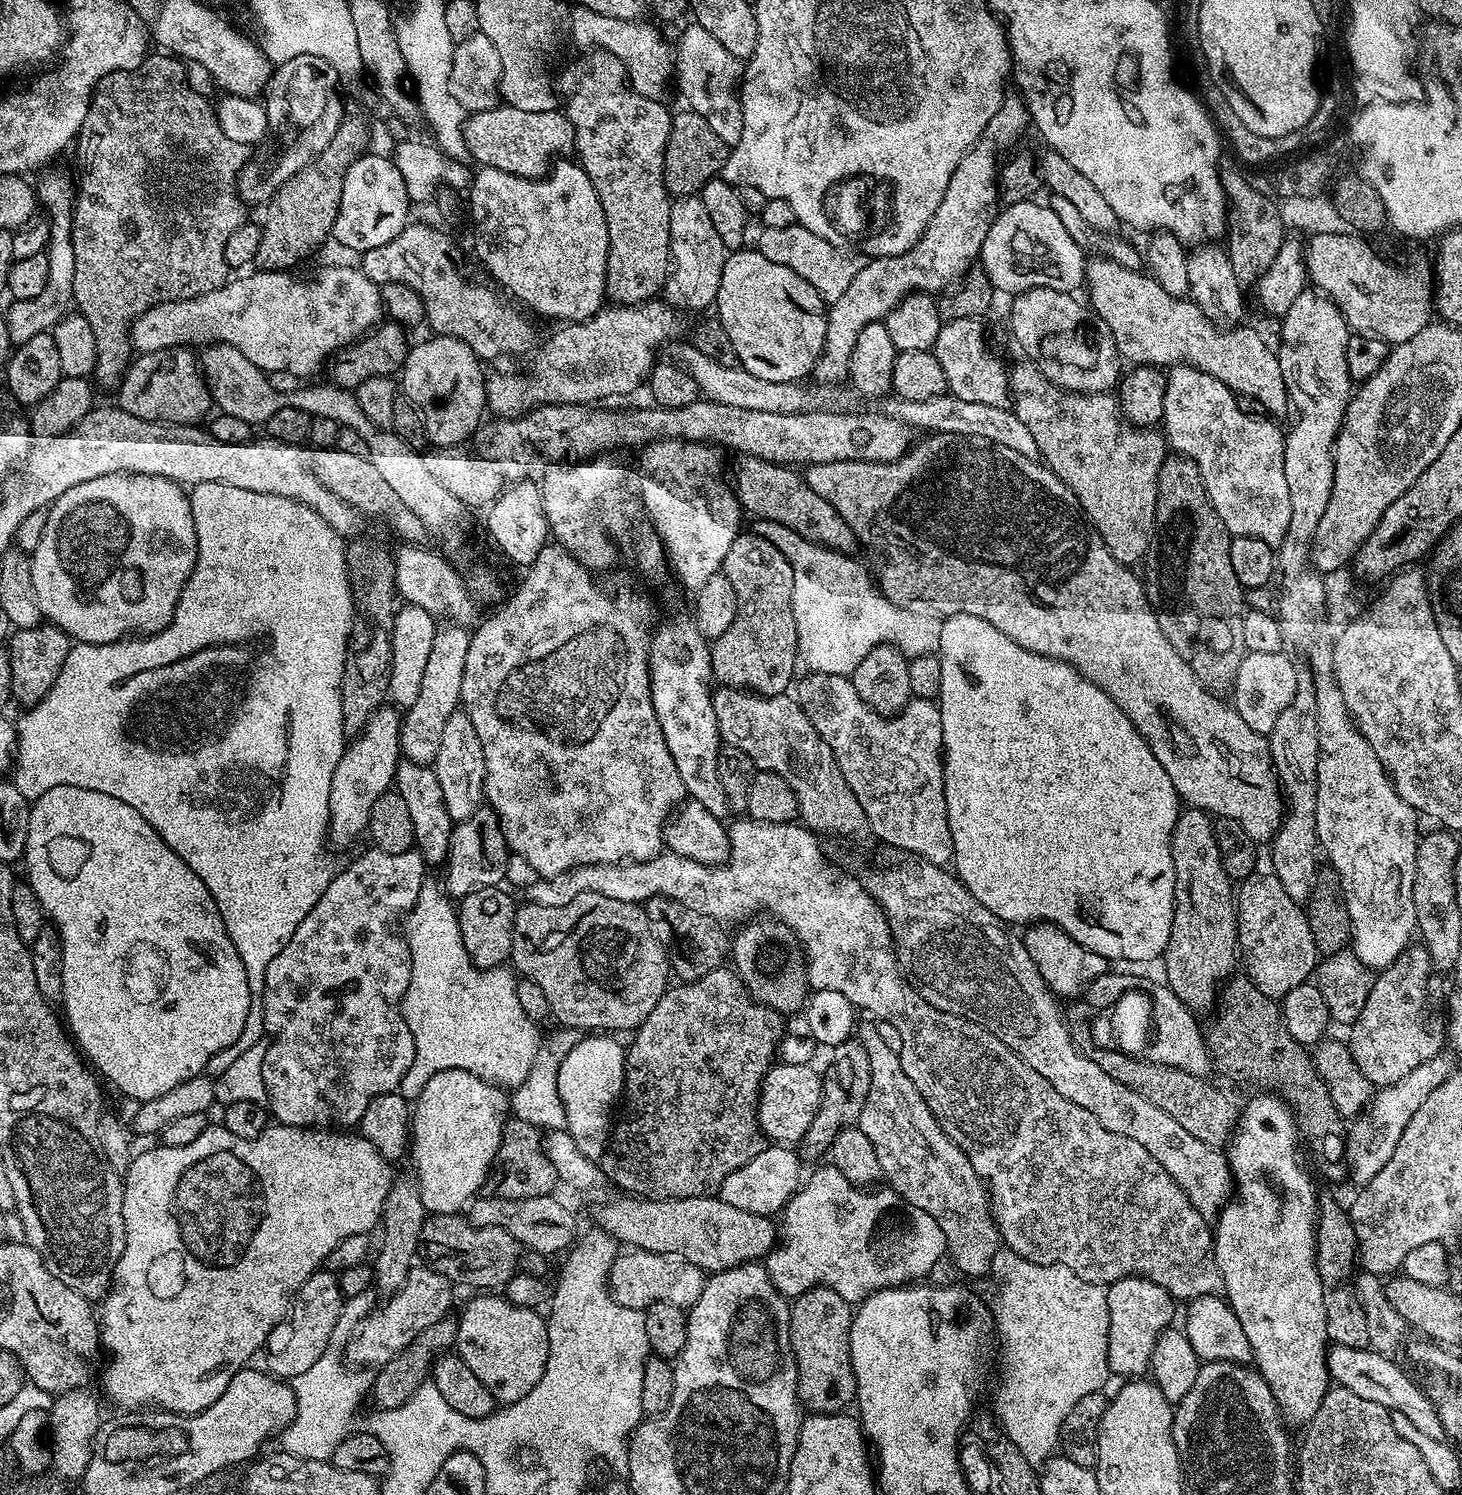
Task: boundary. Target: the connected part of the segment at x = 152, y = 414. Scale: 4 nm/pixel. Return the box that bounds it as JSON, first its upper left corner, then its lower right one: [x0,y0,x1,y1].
[118,350,214,425]

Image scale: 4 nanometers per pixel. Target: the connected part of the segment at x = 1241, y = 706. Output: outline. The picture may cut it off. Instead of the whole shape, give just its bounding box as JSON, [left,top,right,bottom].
[1230,651,1299,733]

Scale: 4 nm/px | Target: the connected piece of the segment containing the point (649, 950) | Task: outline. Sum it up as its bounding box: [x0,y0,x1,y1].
[510,894,670,1033]

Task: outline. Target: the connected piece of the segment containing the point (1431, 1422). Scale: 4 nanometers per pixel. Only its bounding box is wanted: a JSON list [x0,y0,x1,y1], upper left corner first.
[1328,1344,1444,1440]

